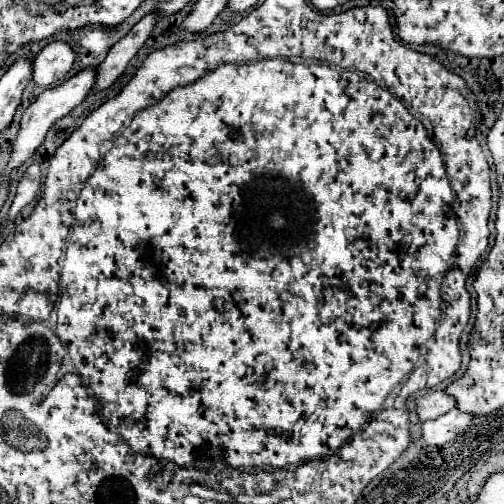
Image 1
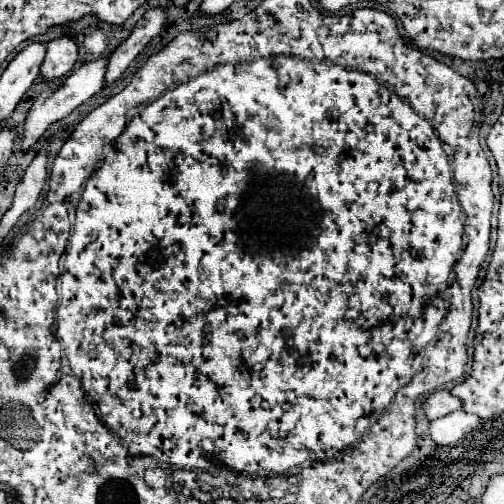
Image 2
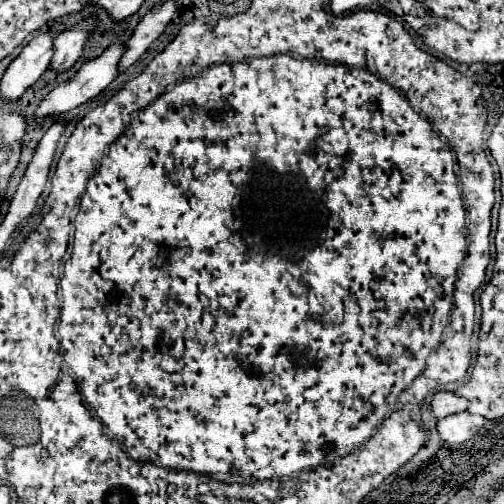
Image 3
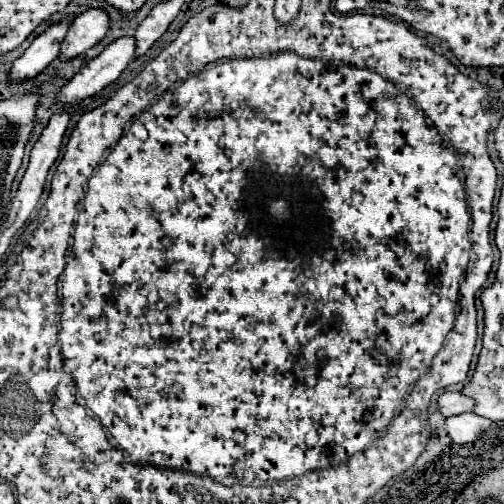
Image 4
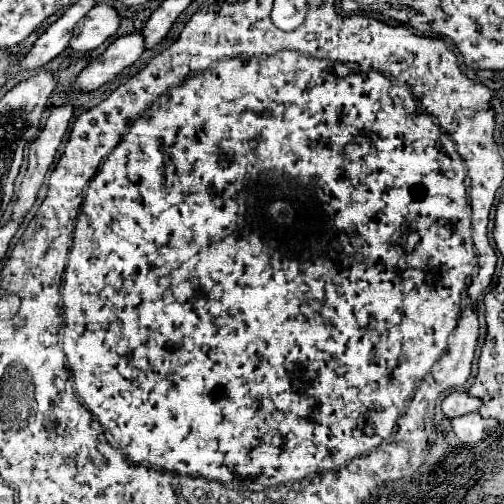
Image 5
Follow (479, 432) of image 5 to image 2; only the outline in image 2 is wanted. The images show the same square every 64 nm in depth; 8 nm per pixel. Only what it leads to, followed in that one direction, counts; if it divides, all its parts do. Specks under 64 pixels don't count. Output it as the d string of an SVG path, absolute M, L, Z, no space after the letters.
M456 410L444 418L430 422L430 436L436 444L456 444L466 438L472 430L480 426L480 418L474 414L468 414L464 410Z

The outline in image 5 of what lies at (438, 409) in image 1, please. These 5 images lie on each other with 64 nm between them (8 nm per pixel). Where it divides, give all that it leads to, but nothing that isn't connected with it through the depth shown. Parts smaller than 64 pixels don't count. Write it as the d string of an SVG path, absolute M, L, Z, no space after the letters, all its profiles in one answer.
M450 392L442 400L442 410L448 418L464 416L464 414L470 414L470 412L478 412L480 400L476 400L474 396L468 396L466 392Z

